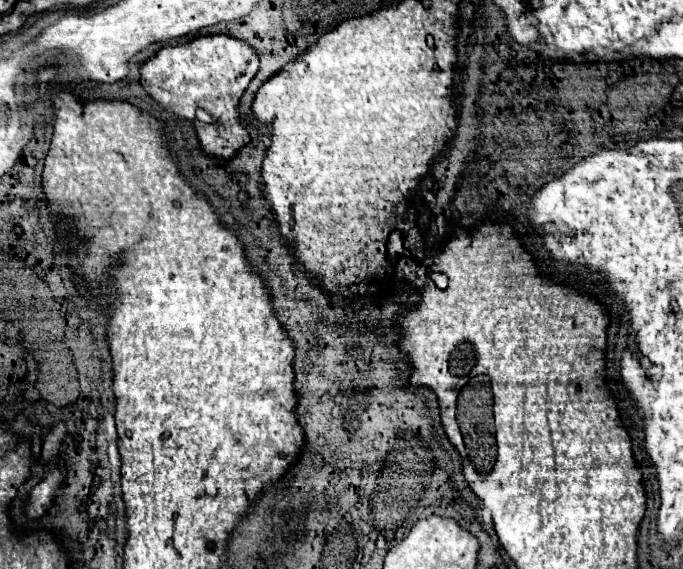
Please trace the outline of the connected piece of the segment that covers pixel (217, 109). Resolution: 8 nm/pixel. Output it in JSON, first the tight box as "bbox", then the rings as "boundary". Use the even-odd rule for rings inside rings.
{"bbox":[142,34,260,158],"boundary":[[[214,34],[196,38],[186,46],[162,48],[142,66],[142,86],[166,110],[194,122],[206,154],[216,158],[230,158],[240,148],[250,144],[250,134],[240,124],[238,104],[258,68],[260,56],[248,42],[226,34]],[[196,108],[204,108],[206,112],[214,114],[218,124],[198,122],[194,116]]]}

